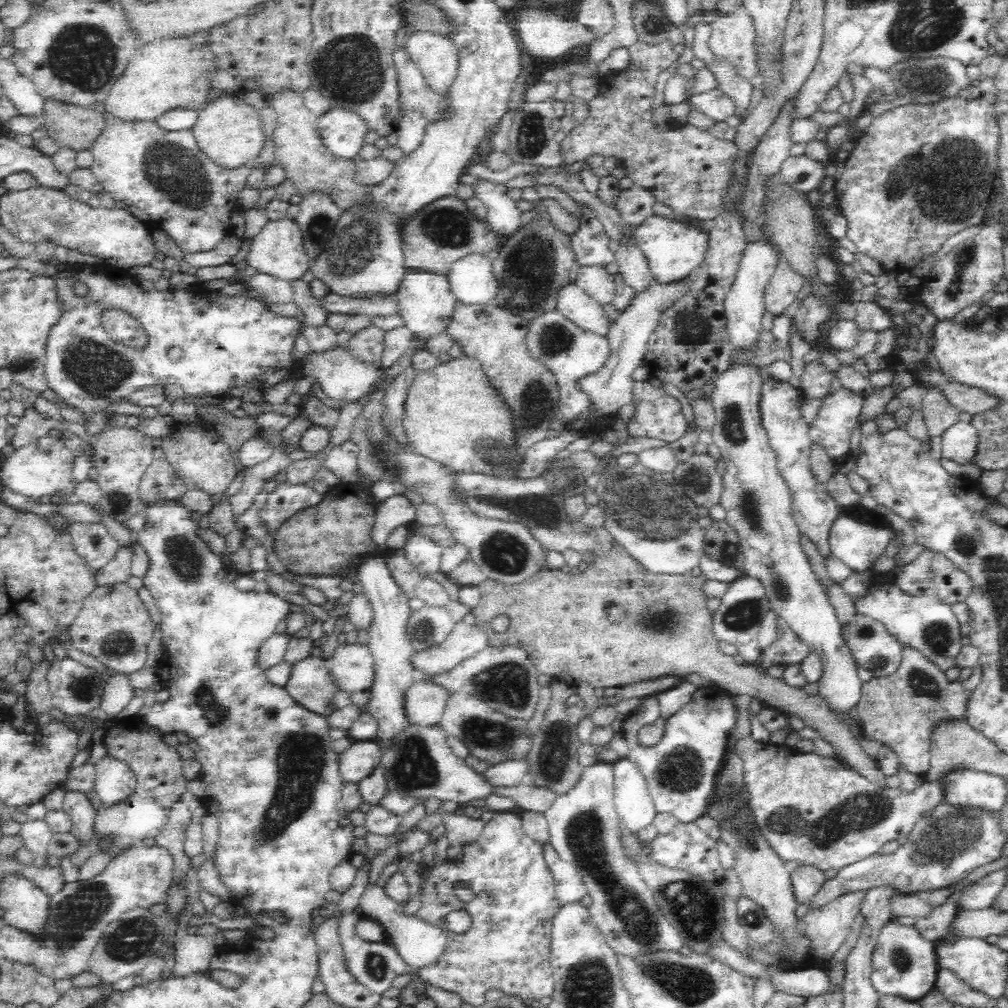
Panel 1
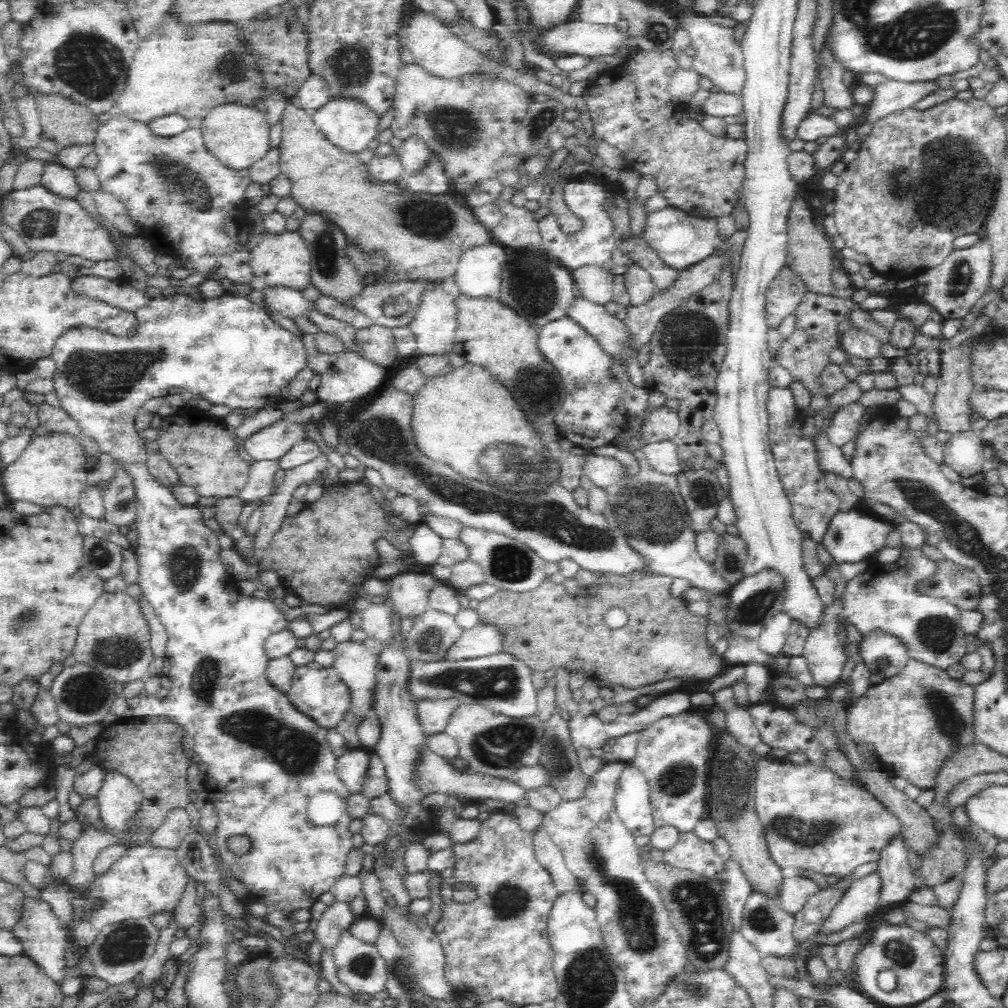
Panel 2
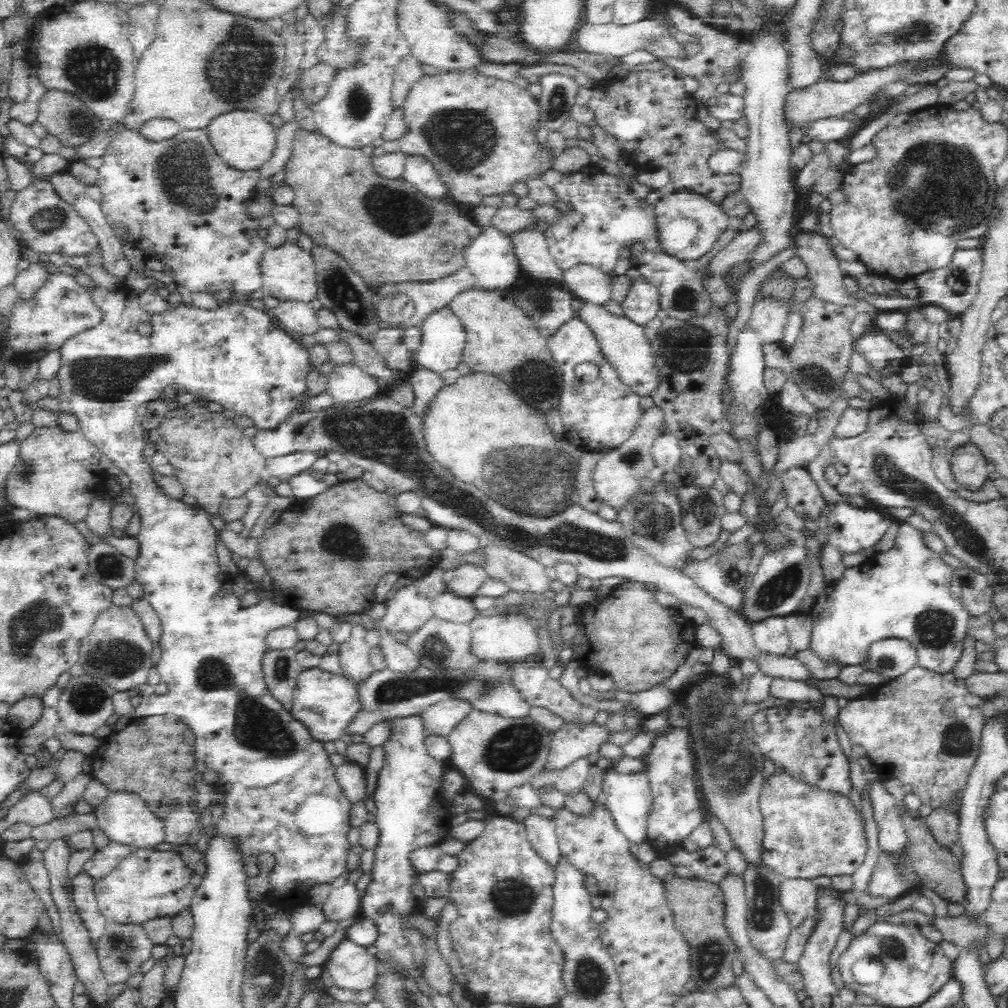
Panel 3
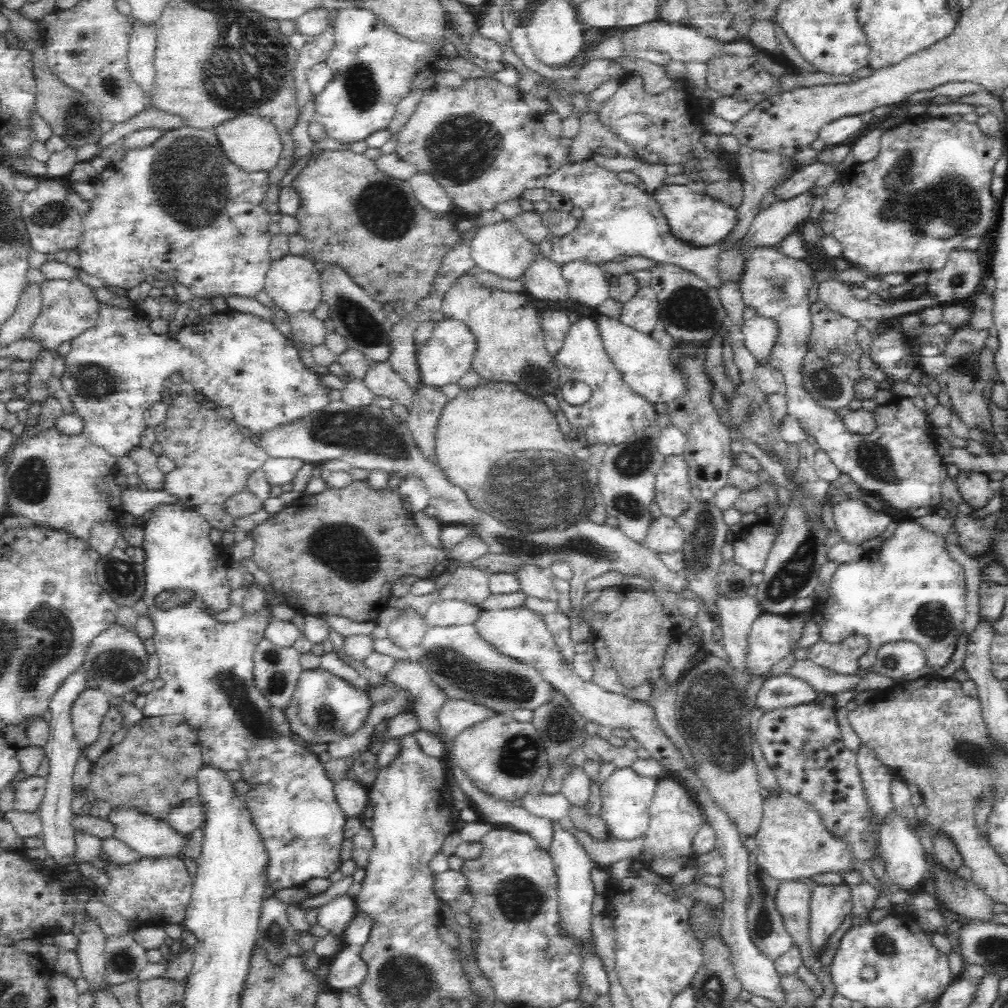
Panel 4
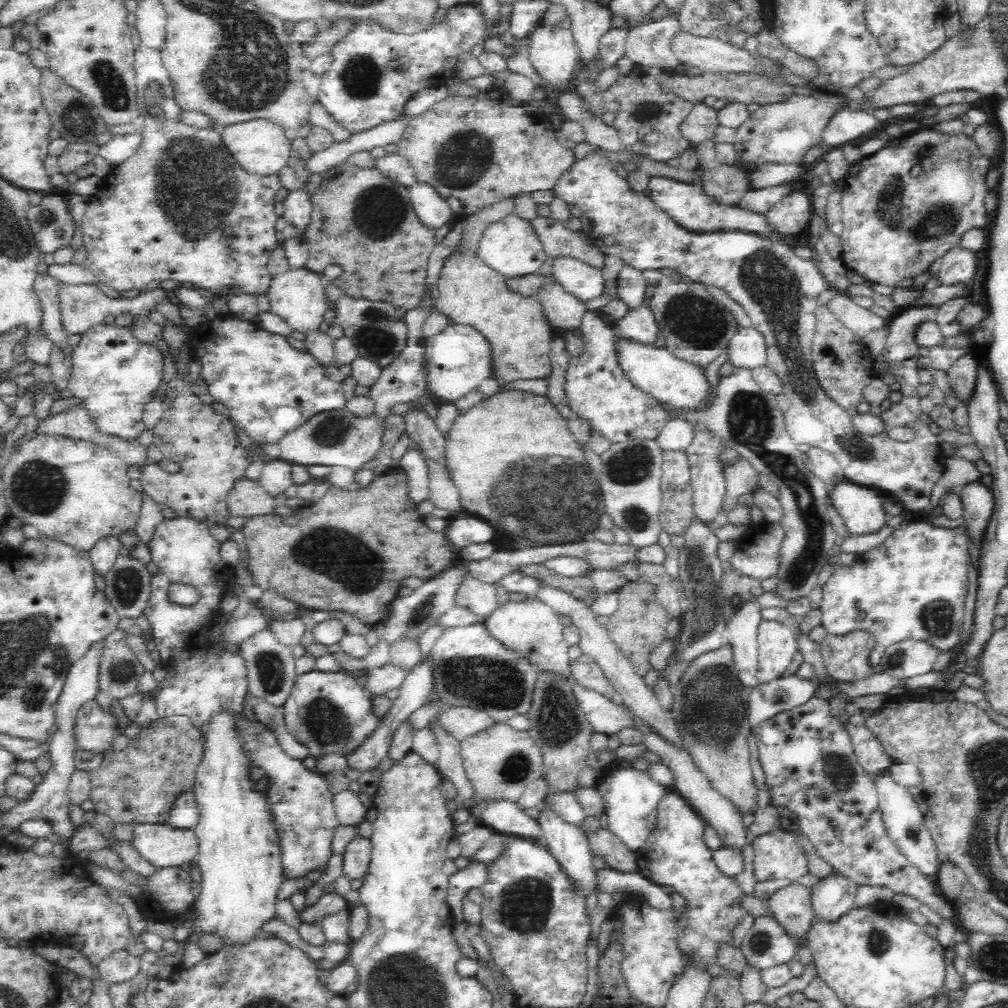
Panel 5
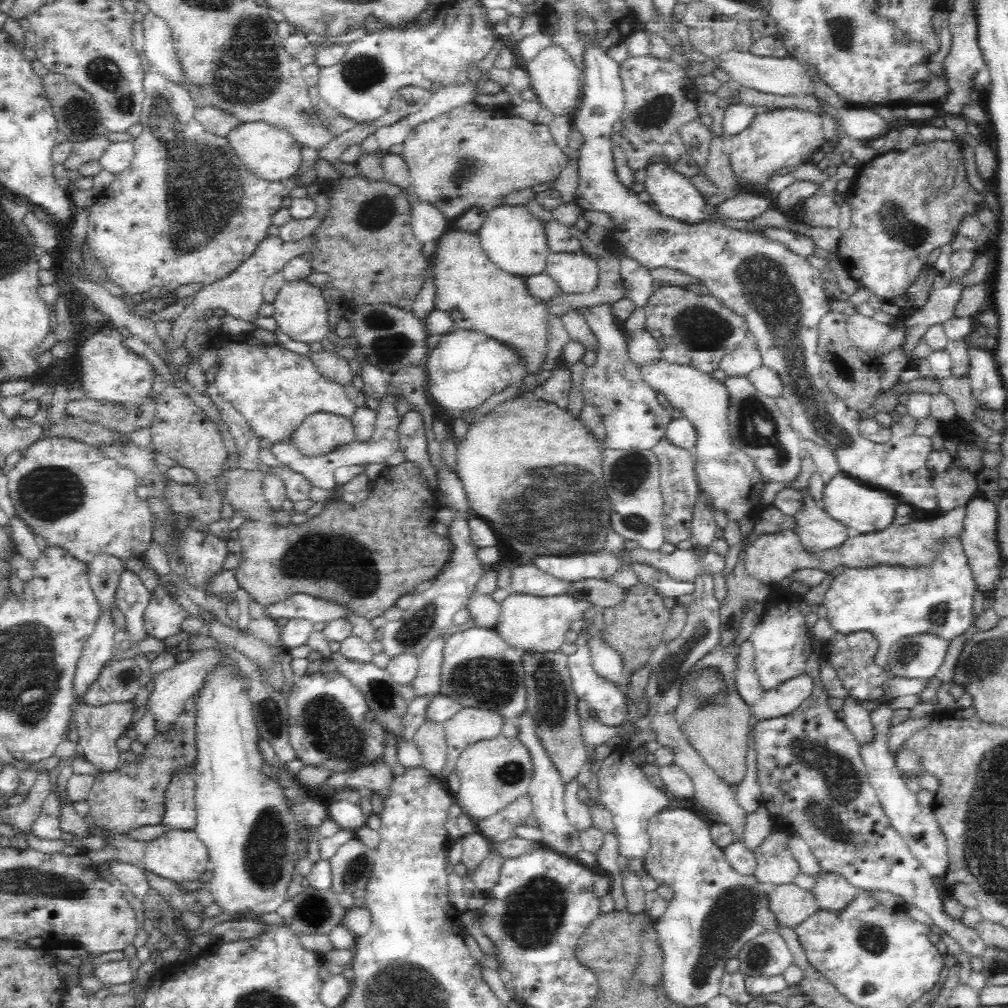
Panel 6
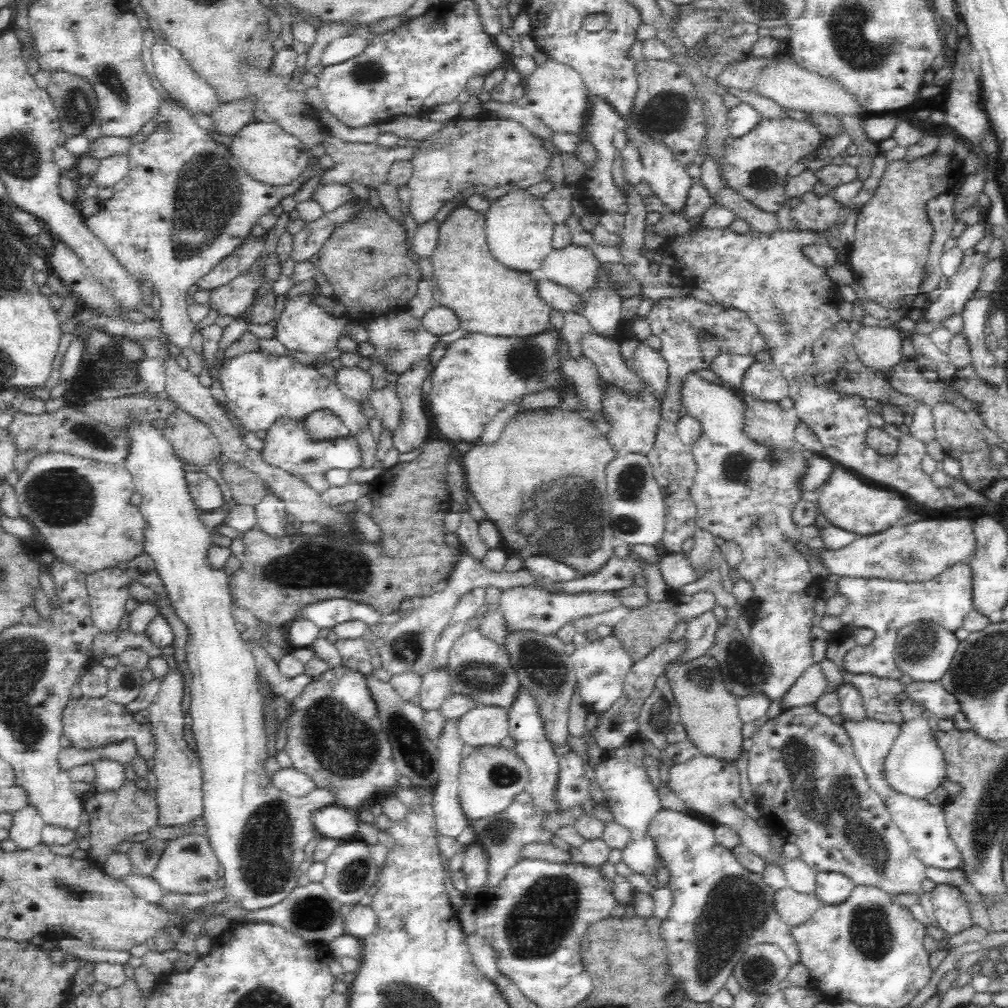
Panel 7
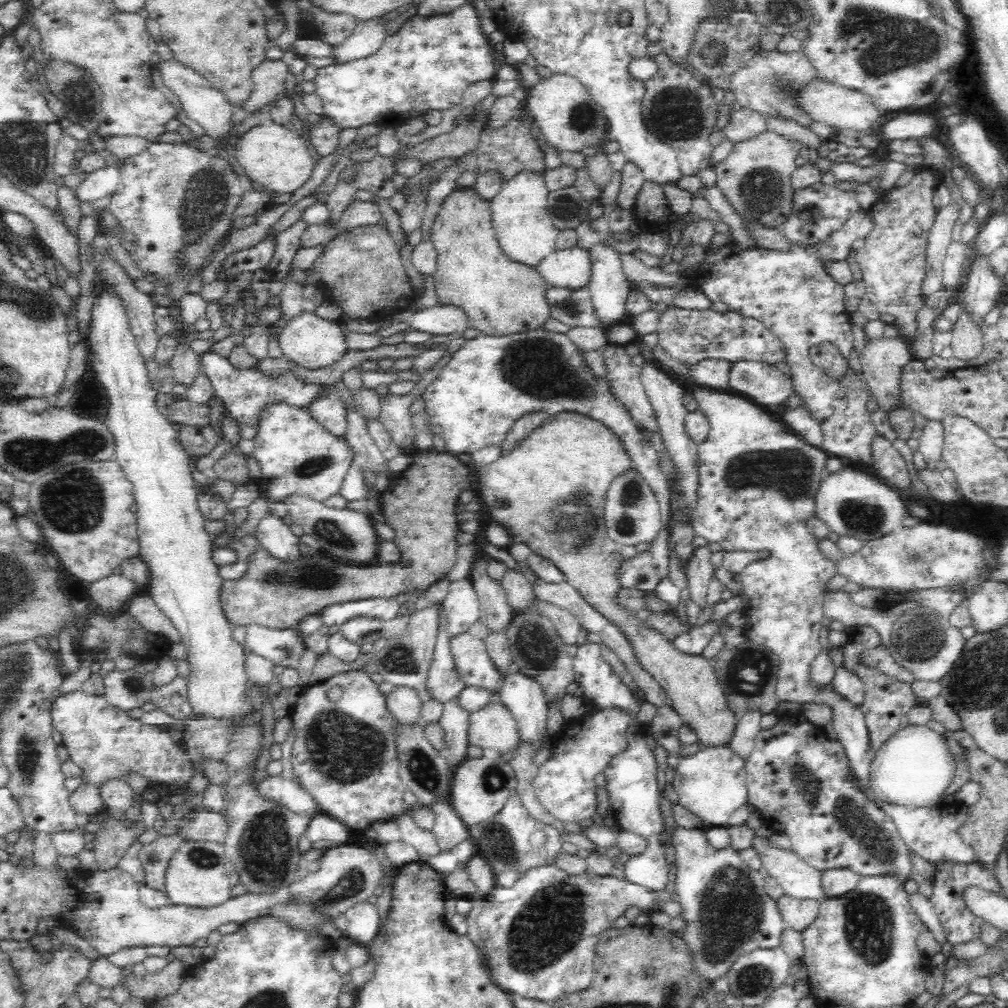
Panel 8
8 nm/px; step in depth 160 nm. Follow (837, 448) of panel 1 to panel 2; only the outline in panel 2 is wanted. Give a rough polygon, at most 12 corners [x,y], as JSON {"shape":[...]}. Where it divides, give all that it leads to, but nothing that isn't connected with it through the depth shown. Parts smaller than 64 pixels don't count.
{"shape":[[840,406],[828,422],[827,441],[838,448],[860,427],[865,407]]}

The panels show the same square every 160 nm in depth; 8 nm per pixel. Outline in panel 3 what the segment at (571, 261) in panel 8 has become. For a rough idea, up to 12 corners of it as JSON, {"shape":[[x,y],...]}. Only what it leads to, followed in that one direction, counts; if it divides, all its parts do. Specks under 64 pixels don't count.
{"shape":[[595,266],[563,271],[575,298],[603,305],[611,299],[611,277]]}

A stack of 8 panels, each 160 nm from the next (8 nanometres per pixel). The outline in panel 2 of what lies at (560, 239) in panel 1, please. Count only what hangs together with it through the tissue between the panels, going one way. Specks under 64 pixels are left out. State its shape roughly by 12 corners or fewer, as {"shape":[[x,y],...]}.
{"shape":[[518,248],[498,299],[532,326],[567,314],[573,269]]}

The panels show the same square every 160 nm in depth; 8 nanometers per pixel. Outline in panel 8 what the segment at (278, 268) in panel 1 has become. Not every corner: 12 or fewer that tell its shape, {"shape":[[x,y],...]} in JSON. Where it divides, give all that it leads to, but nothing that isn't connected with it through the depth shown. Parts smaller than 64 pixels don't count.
{"shape":[[302,311],[279,346],[291,362],[324,368],[349,350],[342,321]]}

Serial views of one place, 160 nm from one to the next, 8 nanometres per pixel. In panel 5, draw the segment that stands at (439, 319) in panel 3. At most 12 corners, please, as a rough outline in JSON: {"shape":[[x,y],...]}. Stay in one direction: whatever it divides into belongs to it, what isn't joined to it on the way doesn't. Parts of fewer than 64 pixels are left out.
{"shape":[[449,322],[424,341],[427,392],[455,403],[490,375],[490,347]]}

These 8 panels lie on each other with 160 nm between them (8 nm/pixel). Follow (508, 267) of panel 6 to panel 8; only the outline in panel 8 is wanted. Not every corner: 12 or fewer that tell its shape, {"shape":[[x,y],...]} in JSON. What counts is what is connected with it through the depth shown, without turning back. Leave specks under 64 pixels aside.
{"shape":[[522,172],[489,201],[495,240],[535,267],[557,249],[542,174]]}

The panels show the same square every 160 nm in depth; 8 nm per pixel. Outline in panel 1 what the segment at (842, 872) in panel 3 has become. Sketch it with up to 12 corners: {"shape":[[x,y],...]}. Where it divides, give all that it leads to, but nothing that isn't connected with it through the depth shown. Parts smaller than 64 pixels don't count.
{"shape":[[734,748],[787,865],[840,870],[906,837],[939,781],[878,786],[838,758]]}

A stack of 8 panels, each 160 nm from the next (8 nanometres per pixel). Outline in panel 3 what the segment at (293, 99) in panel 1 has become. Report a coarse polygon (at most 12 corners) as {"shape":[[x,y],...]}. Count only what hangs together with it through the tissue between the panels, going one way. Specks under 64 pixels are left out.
{"shape":[[295,130],[301,232],[373,290],[465,267],[484,230]]}

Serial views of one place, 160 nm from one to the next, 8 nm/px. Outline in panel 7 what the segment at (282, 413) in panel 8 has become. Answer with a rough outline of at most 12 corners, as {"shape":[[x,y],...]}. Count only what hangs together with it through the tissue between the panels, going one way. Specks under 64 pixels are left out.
{"shape":[[304,422],[268,428],[264,461],[318,495],[326,473],[352,471],[362,453],[349,438],[314,440]]}

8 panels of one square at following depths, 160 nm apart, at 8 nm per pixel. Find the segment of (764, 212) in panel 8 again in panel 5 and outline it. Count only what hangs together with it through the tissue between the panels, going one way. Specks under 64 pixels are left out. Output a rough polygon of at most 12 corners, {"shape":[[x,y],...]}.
{"shape":[[794,92],[735,128],[746,164],[802,163],[844,93]]}

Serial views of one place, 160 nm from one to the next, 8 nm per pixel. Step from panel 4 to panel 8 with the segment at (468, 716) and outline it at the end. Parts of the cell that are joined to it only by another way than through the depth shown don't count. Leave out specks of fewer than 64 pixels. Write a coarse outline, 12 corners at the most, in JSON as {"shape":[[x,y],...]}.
{"shape":[[500,699],[469,713],[469,744],[494,755],[517,748]]}

